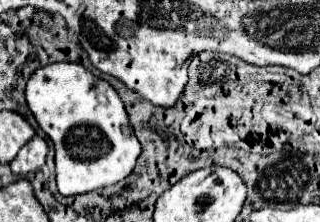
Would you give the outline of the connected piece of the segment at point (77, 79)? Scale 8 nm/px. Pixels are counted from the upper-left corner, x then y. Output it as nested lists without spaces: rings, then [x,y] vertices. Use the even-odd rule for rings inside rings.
[[[51,63],[39,67],[25,87],[27,107],[39,127],[53,141],[57,189],[71,197],[125,179],[141,153],[127,111],[117,91],[79,63]]]

